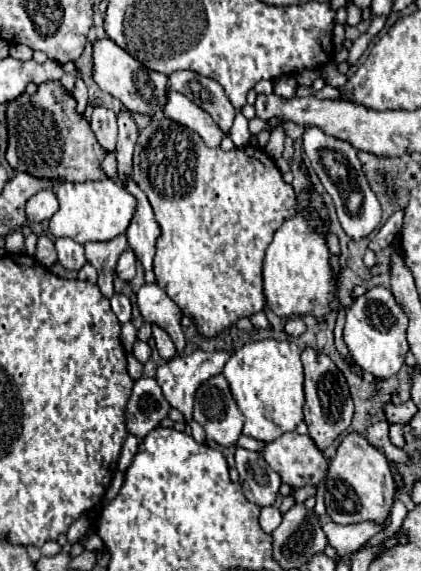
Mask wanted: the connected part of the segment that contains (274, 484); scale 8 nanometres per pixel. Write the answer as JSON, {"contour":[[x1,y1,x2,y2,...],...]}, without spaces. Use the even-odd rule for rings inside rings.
{"contour":[[237,446,235,468,239,472,243,494,249,502,255,500,259,506,271,506,275,502,281,478,267,466,265,460,259,458,259,452]]}

